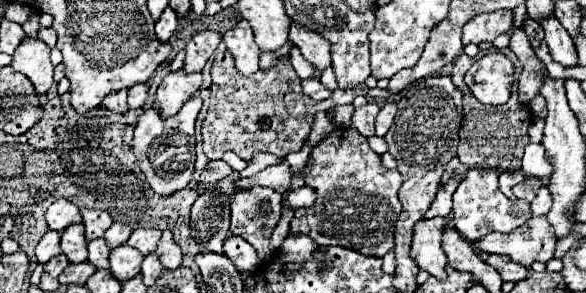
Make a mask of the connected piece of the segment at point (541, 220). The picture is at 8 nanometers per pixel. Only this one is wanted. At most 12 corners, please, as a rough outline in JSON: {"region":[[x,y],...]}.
{"region":[[546,217],[474,243],[526,269],[550,261],[556,235]]}

